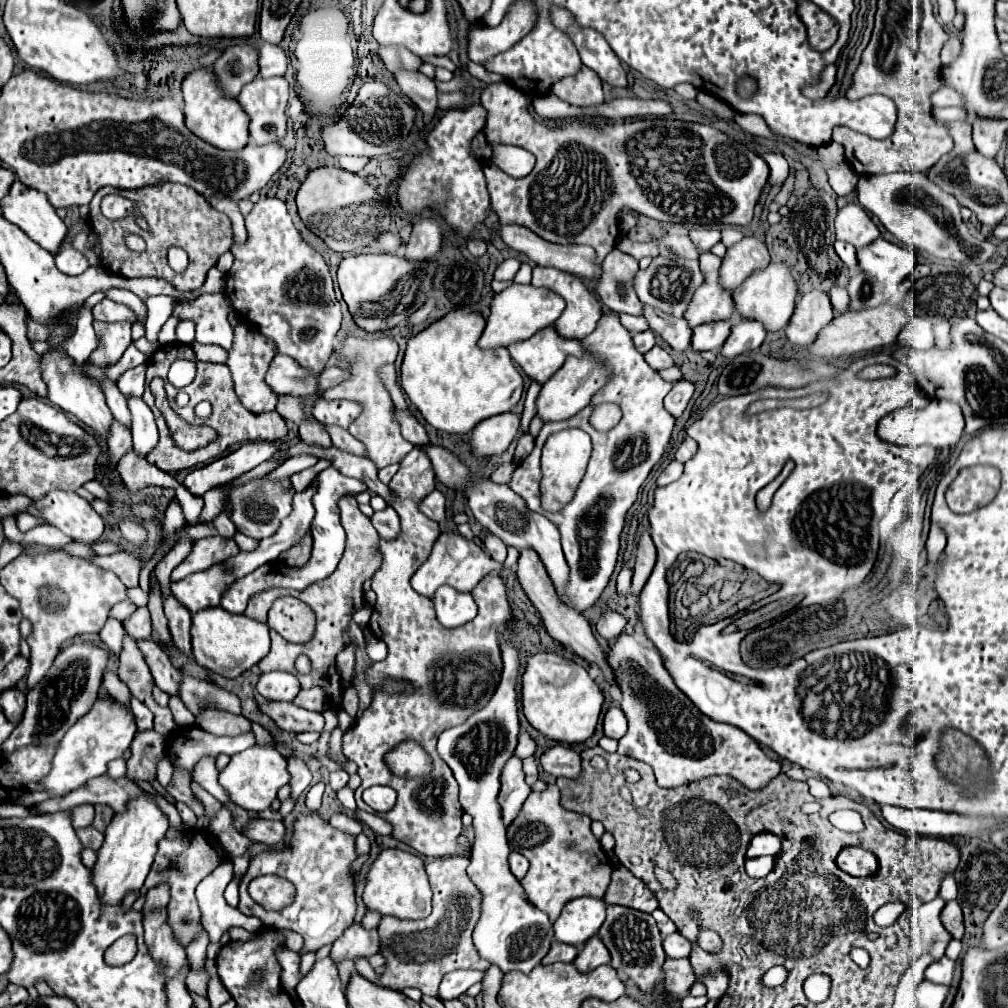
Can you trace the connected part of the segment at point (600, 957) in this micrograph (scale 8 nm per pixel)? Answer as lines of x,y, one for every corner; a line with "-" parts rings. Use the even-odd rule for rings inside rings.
592,936
592,940
588,940
588,944
584,944
584,948
580,950
580,956
576,956
576,960
572,962
578,972
590,972
602,964
610,962
610,954
604,946
604,942
600,942
600,936

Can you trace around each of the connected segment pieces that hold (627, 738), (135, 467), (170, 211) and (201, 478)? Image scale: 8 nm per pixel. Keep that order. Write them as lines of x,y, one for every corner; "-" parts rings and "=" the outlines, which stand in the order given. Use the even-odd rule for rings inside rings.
624,630
606,652
608,666
622,692
620,708
628,718
628,732
618,742
618,752
634,756
654,768
658,786
676,788
714,774
726,774
750,790
762,790
780,774
780,762
772,760
762,748
730,724
714,722
704,716
684,692
680,692
666,672
656,650
642,646
634,632
=
130,450
118,464
118,472
126,484
126,488
136,494
144,488
150,488
150,486
164,486
164,488
176,488
178,482
162,472
160,468
156,466
150,466
146,460
138,460
138,456
134,454
134,450
=
156,184
156,186
146,186
140,190
122,190
122,188
112,188
104,186
96,192
96,196
90,202
90,214
88,214
88,224
96,232
98,244
100,244
100,264
118,276
124,278
164,278
168,280
178,292
192,292
198,290
206,274
212,266
216,266
220,254
228,252
230,246
234,244
234,232
232,232
232,222
226,214
214,210
210,202
200,196
196,190
182,186
182,184
-
106,194
120,194
124,198
130,198
136,204
134,216
122,218
122,220
108,220
100,212
100,202
-
144,216
144,220
150,224
150,232
144,232
138,224
136,218
-
126,234
138,234
144,238
148,244
146,252
132,252
126,246
-
170,246
180,246
182,250
188,252
190,266
184,274
176,274
168,266
168,248
=
246,442
238,450
188,472
184,478
184,488
194,496
204,496
210,488
222,486
240,474
256,468
266,462
276,452
276,446
270,442

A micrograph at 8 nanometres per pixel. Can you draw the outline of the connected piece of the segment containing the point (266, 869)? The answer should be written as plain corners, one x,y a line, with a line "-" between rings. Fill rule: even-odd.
318,814
298,816
294,822
294,836
290,848
284,852
264,852
252,860
248,872
240,882
240,904
238,910
246,916
256,916
260,920
268,920
276,926
286,926
298,932
304,938
304,946
298,956
306,952
316,952
318,948
332,944
342,932
354,922
356,900
354,900
354,878
350,876
350,862
356,860
354,852
354,836
332,828
-
276,874
290,880
296,886
296,896
288,908
282,910
264,910
248,896
248,882
256,876

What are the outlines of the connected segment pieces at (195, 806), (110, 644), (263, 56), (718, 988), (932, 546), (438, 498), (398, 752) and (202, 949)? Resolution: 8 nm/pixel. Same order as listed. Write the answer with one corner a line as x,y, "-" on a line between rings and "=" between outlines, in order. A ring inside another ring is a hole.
184,772
172,776
172,782
170,782
170,786
168,786
168,792
170,792
178,802
188,804
198,818
204,816
204,806
202,806
200,800
196,800
194,792
190,790
190,780
188,780
188,776
186,776
=
108,620
108,622
104,624
104,628
100,630
102,642
104,642
106,648
108,648
112,654
116,654
116,656
120,656
120,652
122,652
124,636
126,636
126,632
124,632
124,628
122,628
122,624
120,624
118,620
=
264,44
260,48
260,76
262,78
284,76
286,66
288,66
288,56
280,46
=
710,976
704,980
704,984
706,984
706,996
718,1000
728,988
728,978
726,976
=
932,524
930,528
930,534
928,534
928,540
926,540
926,550
928,550
928,564
934,566
942,554
946,546
946,536
944,536
944,530
938,526
938,524
=
434,490
430,492
426,498
422,498
422,502
418,502
418,508
420,512
424,512
428,518
440,522
444,518
444,508
446,508
446,500
444,500
444,494
=
402,742
390,754
386,754
388,766
396,776
414,778
430,772
432,762
430,756
416,742
=
202,934
200,938
196,938
188,948
186,948
186,954
188,954
188,960
190,960
190,970
198,970
204,960
206,960
206,946
208,946
208,934

